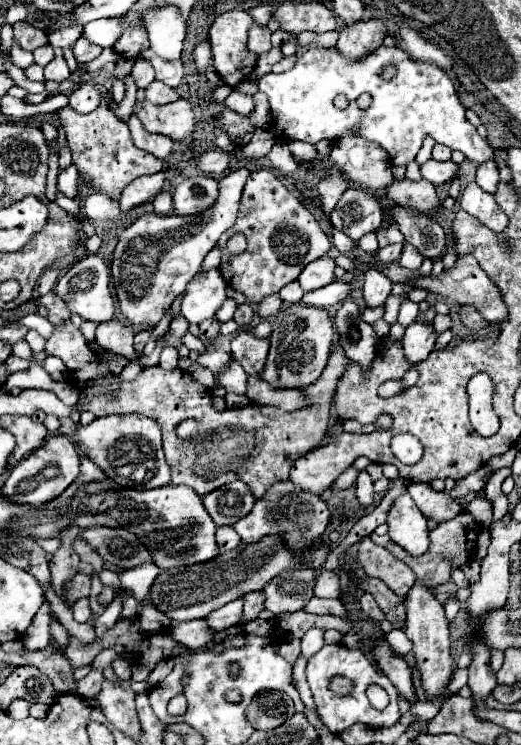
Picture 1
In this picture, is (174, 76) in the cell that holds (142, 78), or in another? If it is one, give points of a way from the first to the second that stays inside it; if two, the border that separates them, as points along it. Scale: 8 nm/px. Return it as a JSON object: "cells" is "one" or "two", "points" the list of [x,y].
{"cells":"two","points":[[136,59],[144,59],[150,62],[152,68],[154,68],[155,70],[155,79]]}

